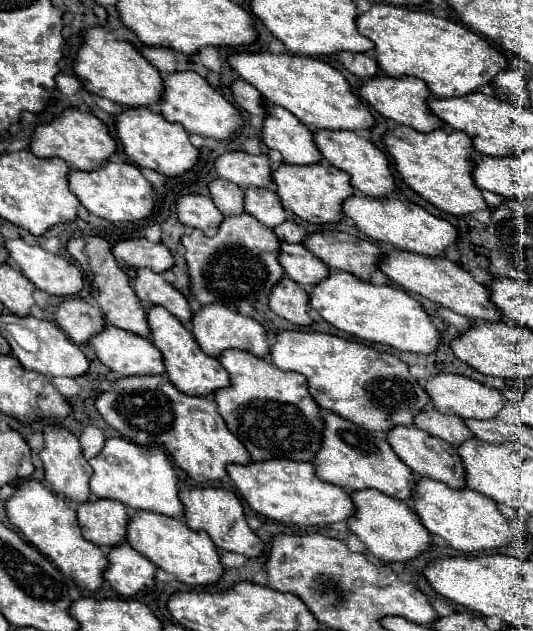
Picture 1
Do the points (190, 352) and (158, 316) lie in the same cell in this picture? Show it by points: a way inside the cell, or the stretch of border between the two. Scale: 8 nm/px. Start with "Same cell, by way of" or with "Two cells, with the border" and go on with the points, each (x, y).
Same cell, by way of (183, 349)

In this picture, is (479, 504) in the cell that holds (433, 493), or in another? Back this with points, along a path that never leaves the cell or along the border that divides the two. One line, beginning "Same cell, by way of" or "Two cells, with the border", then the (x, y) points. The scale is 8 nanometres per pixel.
Same cell, by way of (478, 503)

